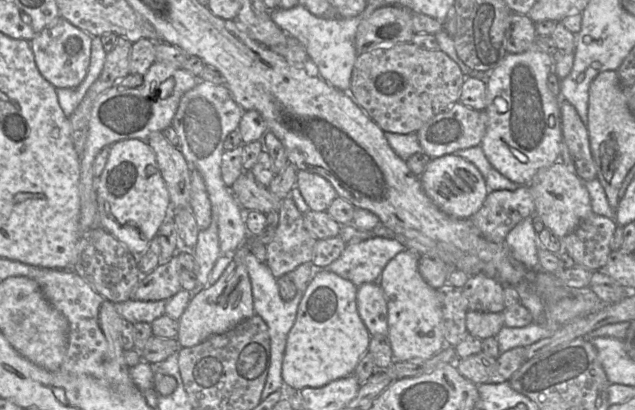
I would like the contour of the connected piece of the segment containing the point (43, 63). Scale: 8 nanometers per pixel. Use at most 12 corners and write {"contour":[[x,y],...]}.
{"contour":[[63,17],[30,44],[56,89],[76,87],[92,36]]}

